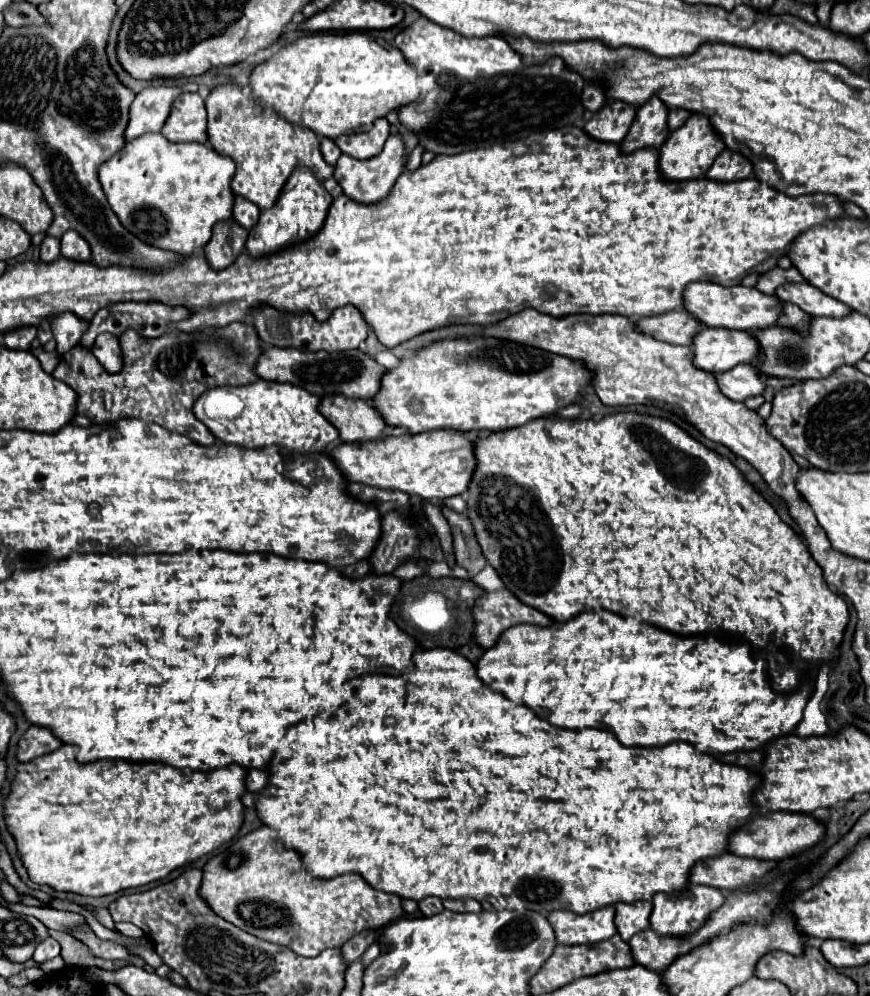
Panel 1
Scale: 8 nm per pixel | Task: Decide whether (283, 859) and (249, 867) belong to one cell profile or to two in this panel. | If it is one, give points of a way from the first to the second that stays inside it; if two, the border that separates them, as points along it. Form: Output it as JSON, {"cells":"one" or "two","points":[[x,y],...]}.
{"cells":"one","points":[[266,859]]}

